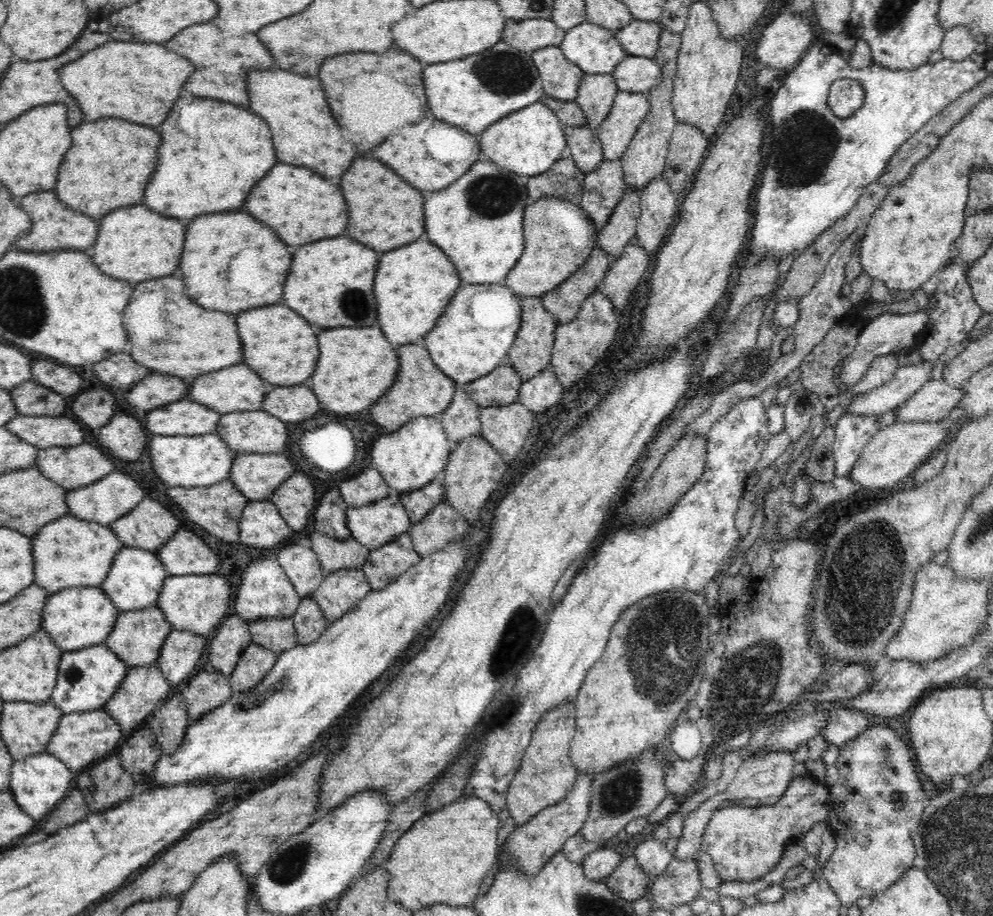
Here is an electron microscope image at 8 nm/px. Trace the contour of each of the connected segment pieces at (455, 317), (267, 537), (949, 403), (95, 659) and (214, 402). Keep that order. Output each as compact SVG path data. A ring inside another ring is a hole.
M502 283L462 284L436 326L424 336L421 345L428 349L436 366L446 376L465 386L492 372L512 349L522 322L522 305L514 291Z
M268 499L249 501L242 510L238 542L246 546L279 548L294 534L296 531L288 526L276 505Z
M943 379L926 381L908 402L896 408L895 422L941 421L964 400L964 391L950 386Z
M104 643L82 650L63 652L58 666L56 689L50 700L65 714L100 710L121 688L120 684L126 678L130 667Z
M234 364L218 370L218 372L204 374L200 378L196 378L196 380L189 380L188 390L190 392L186 394L186 398L190 399L190 401L202 403L202 405L210 407L210 409L218 411L220 414L254 410L262 411L262 402L264 402L266 394L275 387L262 379L248 365Z

